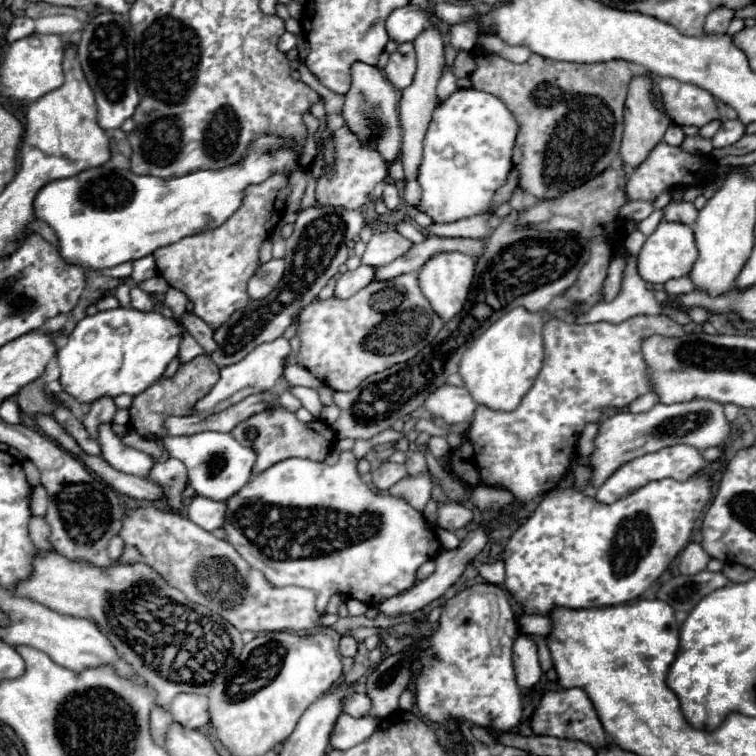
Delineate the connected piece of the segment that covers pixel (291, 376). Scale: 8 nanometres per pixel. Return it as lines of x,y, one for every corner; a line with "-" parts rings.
288,365
284,369
284,379
290,387
298,387
298,385
304,385
304,387
318,387
320,381
302,365

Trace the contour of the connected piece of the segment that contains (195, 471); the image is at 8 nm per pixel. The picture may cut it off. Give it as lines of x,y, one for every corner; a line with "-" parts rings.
202,431
188,437
166,437
164,447
170,457
180,459
188,469
190,487
212,501
228,501
234,493
238,493
250,479
252,467
256,463
256,451
240,445
230,433
214,433

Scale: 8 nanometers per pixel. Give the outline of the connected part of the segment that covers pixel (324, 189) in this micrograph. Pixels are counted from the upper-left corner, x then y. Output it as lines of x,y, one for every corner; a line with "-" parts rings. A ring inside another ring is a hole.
346,125
340,127
334,133
334,145
336,145
336,177
328,179
326,175
320,177
316,187
316,199
320,205
332,205
332,207
344,207
348,211
360,209
368,195
386,179
388,175
388,163
382,159
378,149
374,145
362,143
356,133
352,133

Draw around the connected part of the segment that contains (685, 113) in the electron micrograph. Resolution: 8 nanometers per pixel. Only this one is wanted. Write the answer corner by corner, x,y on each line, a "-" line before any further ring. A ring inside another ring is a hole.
662,77
658,81
658,91
662,93
666,111
678,125
704,127
706,123
720,117
714,95
696,85

